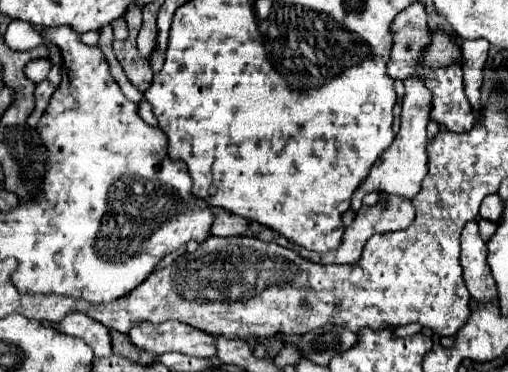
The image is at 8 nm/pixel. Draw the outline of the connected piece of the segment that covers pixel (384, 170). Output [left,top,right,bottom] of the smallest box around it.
[351,77,431,211]

